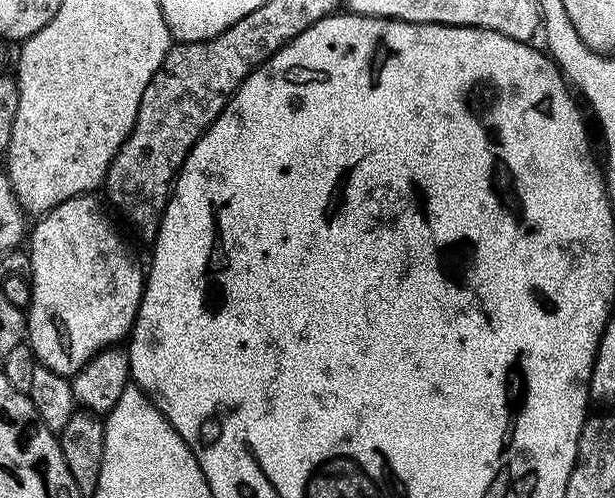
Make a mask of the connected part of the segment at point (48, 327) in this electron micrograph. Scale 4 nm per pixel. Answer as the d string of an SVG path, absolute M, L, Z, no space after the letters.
M79 195L63 201L53 209L47 211L36 222L29 234L31 246L28 245L27 251L31 262L31 302L26 309L27 315L27 343L34 350L36 361L58 375L74 377L77 371L81 369L95 354L104 348L116 345L121 339L123 341L130 335L130 330L135 325L137 312L140 310L141 300L143 299L143 289L146 286L146 271L141 268L138 260L131 254L130 250L125 247L118 232L107 218L102 206L94 199L92 195Z

